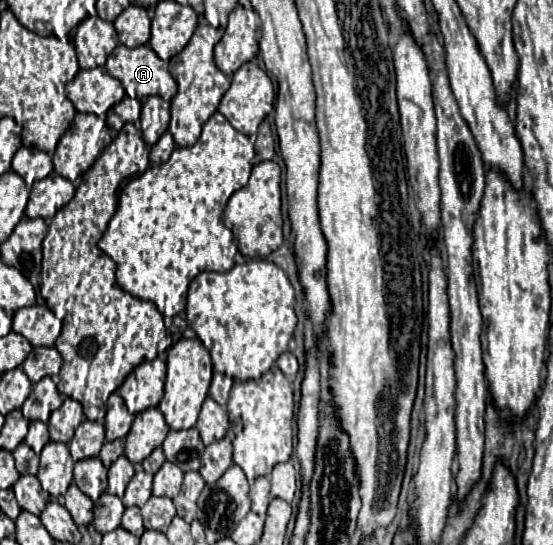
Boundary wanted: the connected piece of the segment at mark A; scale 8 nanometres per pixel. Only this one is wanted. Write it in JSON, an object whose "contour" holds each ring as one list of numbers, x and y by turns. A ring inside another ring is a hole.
{"contour":[[117,45,115,51,109,55,109,59,105,63,105,69,109,71,111,77,121,81,126,95,130,98,143,99,143,97,159,95,165,101,169,101,177,93,177,83,171,77,169,69,167,69,167,63,161,61,149,45,141,45,141,47,135,47,135,49,129,49,125,45]]}

